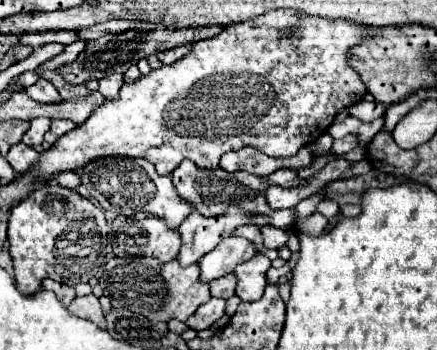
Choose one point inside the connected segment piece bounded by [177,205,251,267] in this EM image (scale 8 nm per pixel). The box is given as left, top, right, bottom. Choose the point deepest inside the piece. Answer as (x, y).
(199, 234)

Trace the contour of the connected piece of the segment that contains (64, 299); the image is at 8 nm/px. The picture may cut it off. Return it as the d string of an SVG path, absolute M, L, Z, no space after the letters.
M45 279L45 281L43 281L43 289L53 291L65 307L67 307L67 305L71 303L71 299L75 297L75 289L73 289L73 287L63 285L63 283L57 283L57 281L53 281L53 279Z

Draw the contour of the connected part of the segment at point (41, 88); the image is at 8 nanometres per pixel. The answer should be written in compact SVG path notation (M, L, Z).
M43 77L37 79L35 85L27 87L25 93L27 93L31 99L39 101L39 103L57 103L57 101L61 99L59 93L57 93L57 89L55 89L47 79L43 79Z

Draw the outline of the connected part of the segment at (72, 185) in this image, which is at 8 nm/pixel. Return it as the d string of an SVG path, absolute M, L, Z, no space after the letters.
M61 171L61 173L54 175L51 181L57 181L59 185L63 185L67 189L77 189L77 185L81 183L81 179L75 171Z

